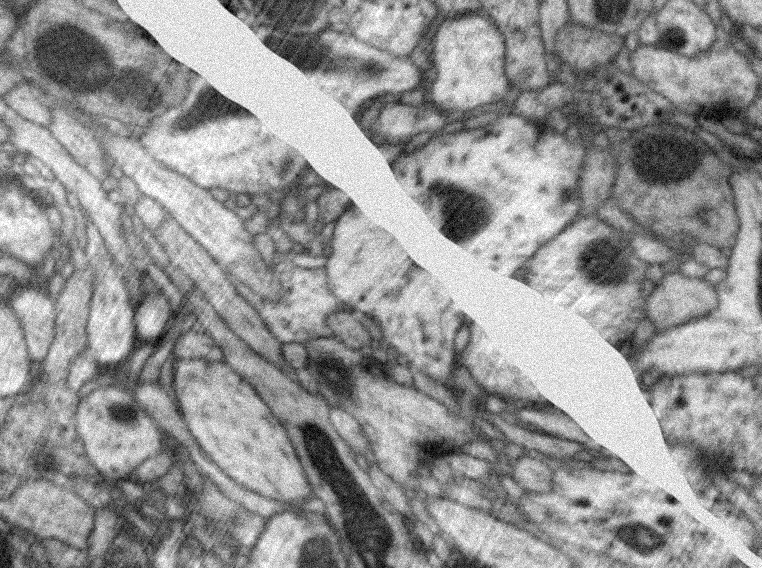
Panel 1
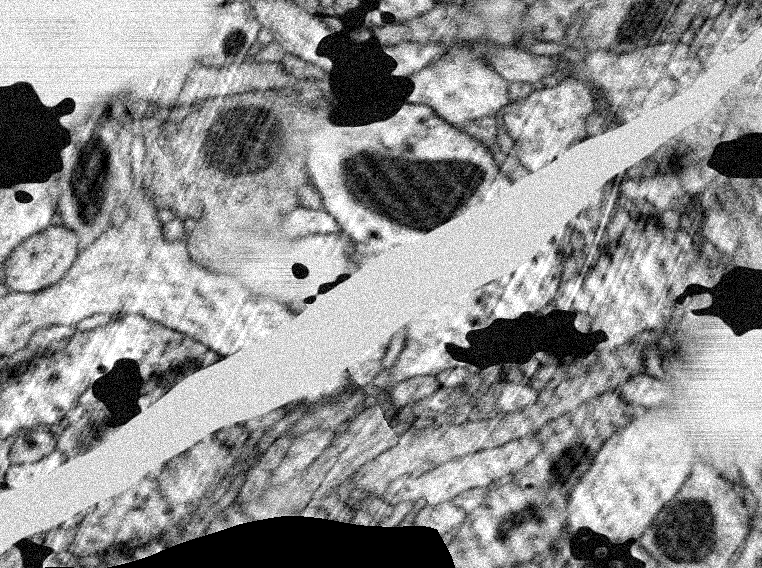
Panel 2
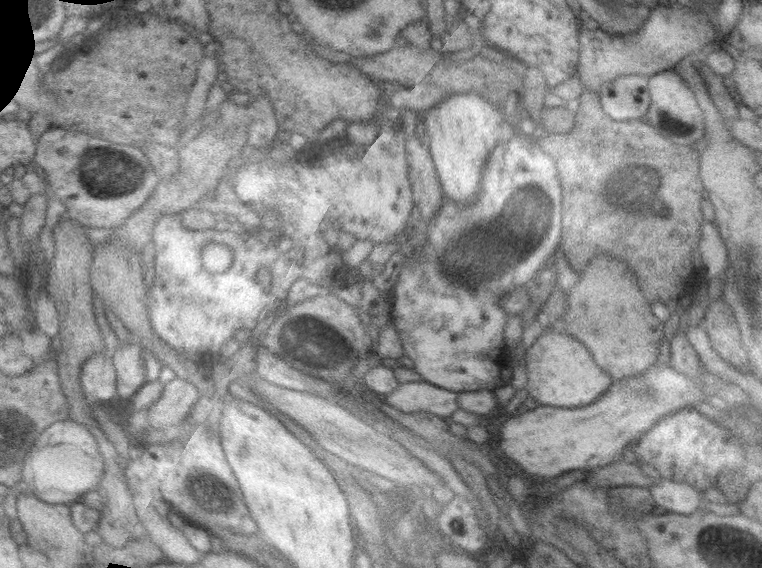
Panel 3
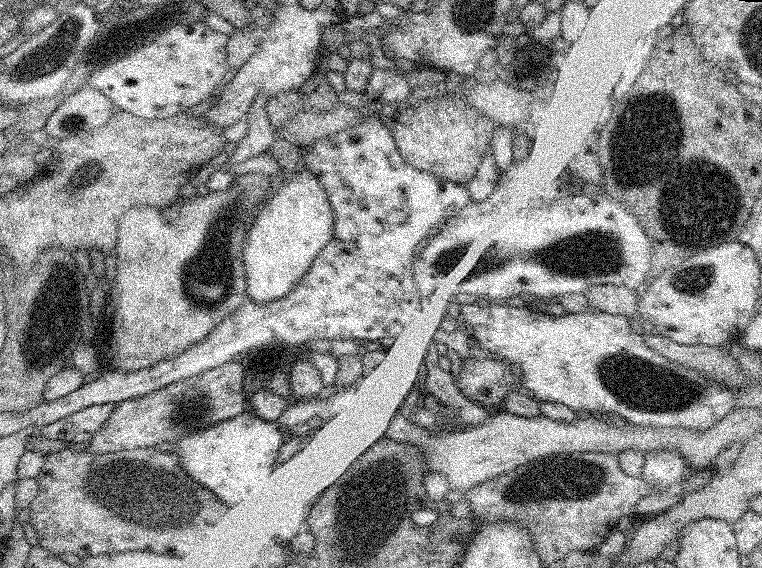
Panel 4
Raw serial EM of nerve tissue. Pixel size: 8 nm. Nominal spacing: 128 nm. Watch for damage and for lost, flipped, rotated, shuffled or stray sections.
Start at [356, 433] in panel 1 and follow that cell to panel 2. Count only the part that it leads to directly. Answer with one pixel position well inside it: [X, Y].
[515, 397]

